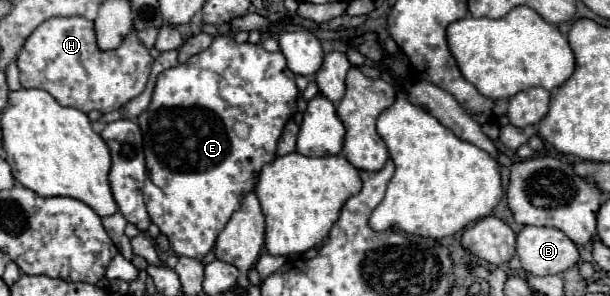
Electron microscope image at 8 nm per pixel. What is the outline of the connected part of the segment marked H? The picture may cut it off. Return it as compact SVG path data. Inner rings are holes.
M49 18L39 24L17 56L23 88L45 88L61 106L73 106L83 112L99 110L101 114L113 112L139 96L151 74L153 58L131 32L115 50L101 52L95 44L93 22L71 18Z

